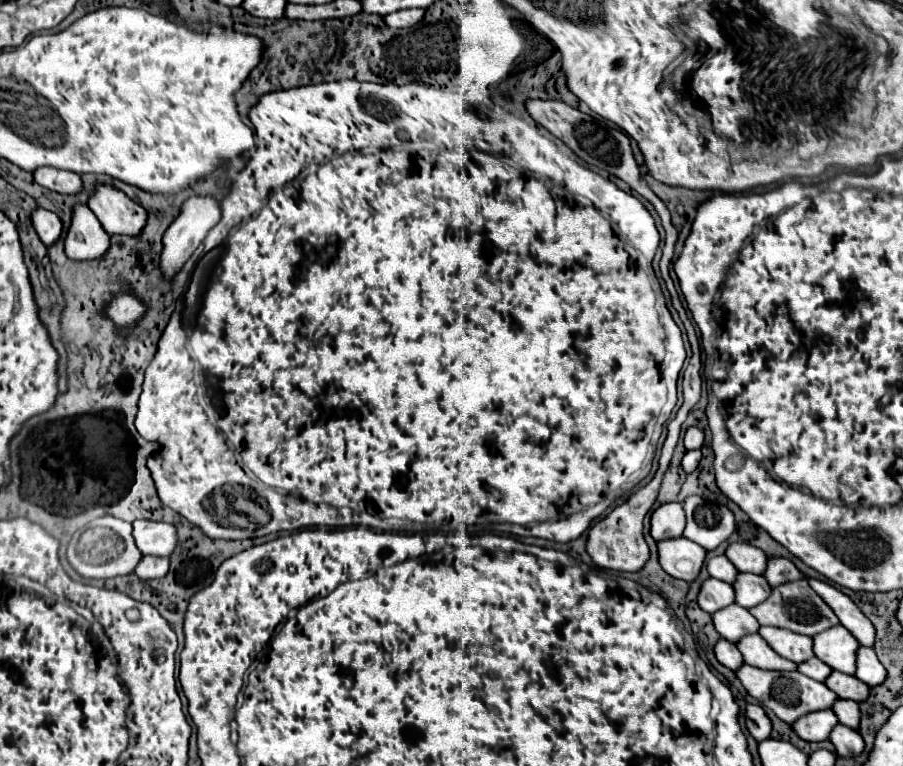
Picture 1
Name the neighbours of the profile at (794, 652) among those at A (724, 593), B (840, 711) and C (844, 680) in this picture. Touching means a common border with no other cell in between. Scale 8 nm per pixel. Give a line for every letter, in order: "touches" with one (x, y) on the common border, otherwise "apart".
A: apart
B: apart
C: apart

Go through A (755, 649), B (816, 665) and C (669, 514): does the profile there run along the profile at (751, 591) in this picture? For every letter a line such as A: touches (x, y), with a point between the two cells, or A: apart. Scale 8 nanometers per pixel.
A: apart
B: apart
C: apart

